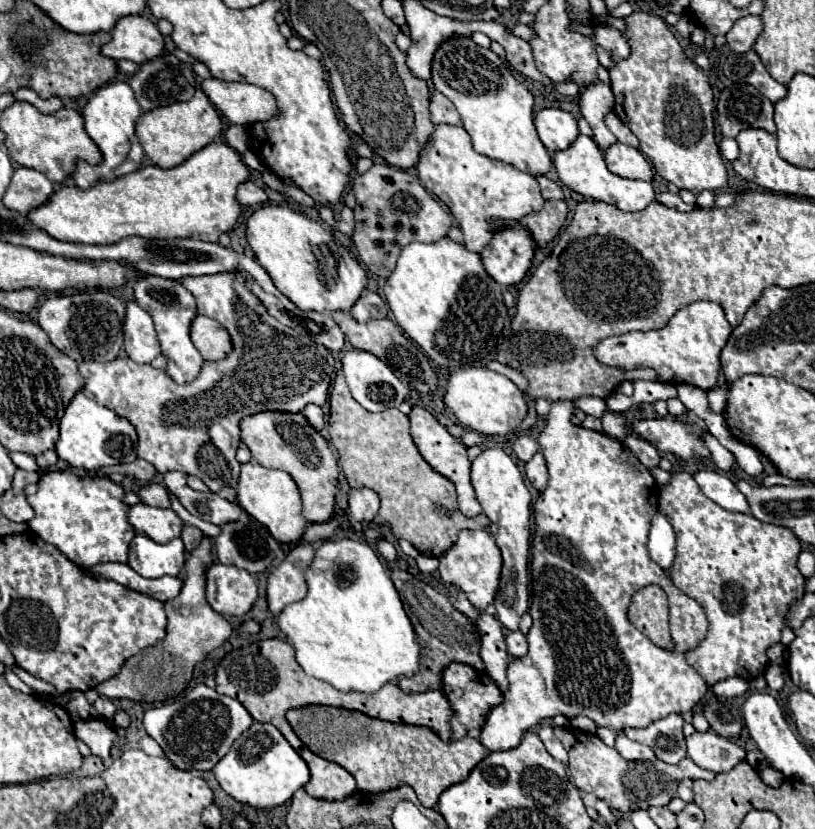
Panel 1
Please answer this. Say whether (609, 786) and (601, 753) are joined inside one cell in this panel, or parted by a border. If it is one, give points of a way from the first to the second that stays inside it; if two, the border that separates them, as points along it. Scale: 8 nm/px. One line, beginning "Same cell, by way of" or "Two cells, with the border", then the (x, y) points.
Same cell, by way of (613, 770)

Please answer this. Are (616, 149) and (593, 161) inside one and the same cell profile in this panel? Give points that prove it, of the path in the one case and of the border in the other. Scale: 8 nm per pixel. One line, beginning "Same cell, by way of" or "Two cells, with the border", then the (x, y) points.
Two cells, with the border (604, 151), (605, 164), (613, 174), (621, 176), (621, 178), (631, 180), (646, 180), (647, 182), (652, 182)

